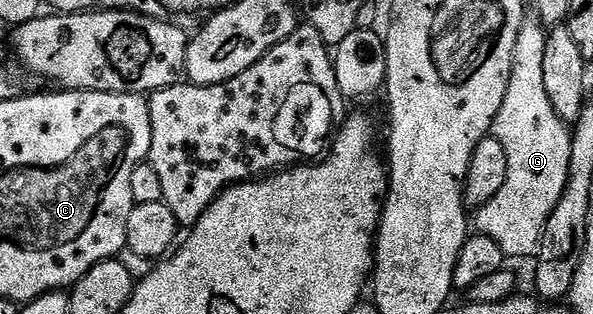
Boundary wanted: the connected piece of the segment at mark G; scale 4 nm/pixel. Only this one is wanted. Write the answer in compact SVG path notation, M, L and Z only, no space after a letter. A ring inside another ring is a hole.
M526 19L518 31L518 43L514 47L514 63L510 83L506 87L506 99L492 124L491 136L506 147L508 156L508 183L474 213L474 225L479 236L494 239L502 247L505 258L533 258L540 248L541 235L550 212L565 191L569 177L571 130L557 115L546 93L542 80L542 59L546 56L548 34L539 20Z

